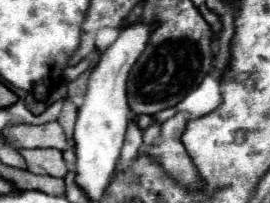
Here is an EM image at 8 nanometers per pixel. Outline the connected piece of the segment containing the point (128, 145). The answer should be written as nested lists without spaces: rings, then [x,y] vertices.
[[[130,120],[128,132],[126,132],[126,142],[124,142],[124,148],[120,154],[120,162],[134,160],[140,154],[140,146],[142,146],[142,130]]]

